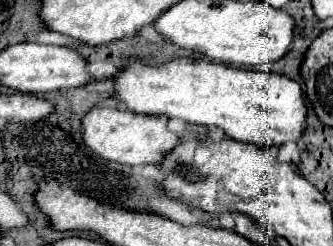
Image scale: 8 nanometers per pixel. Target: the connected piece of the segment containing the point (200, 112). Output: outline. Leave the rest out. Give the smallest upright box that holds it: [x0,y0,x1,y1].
[114,58,308,148]

